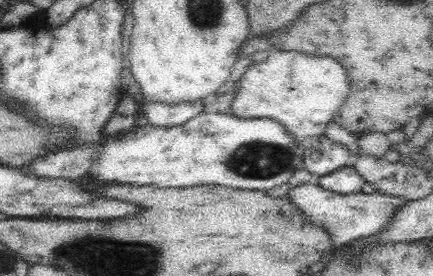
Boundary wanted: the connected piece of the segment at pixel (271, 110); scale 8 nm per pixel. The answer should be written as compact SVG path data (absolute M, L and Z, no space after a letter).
M273 49L265 61L252 62L241 76L237 82L236 96L230 105L233 111L230 113L243 119L273 119L285 126L295 143L301 146L301 142L308 137L324 134L326 125L332 121L334 113L345 103L350 85L351 81L348 80L344 67L332 57Z

